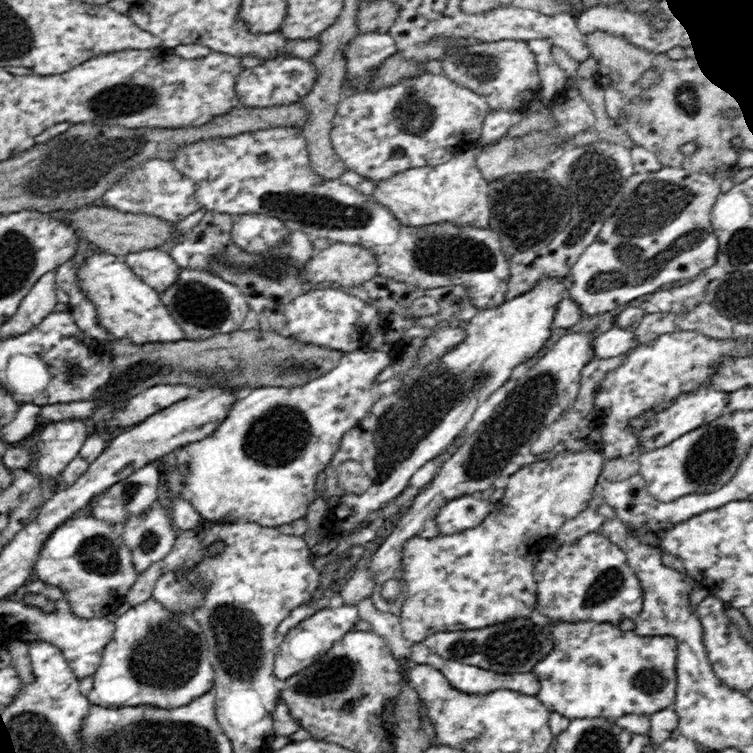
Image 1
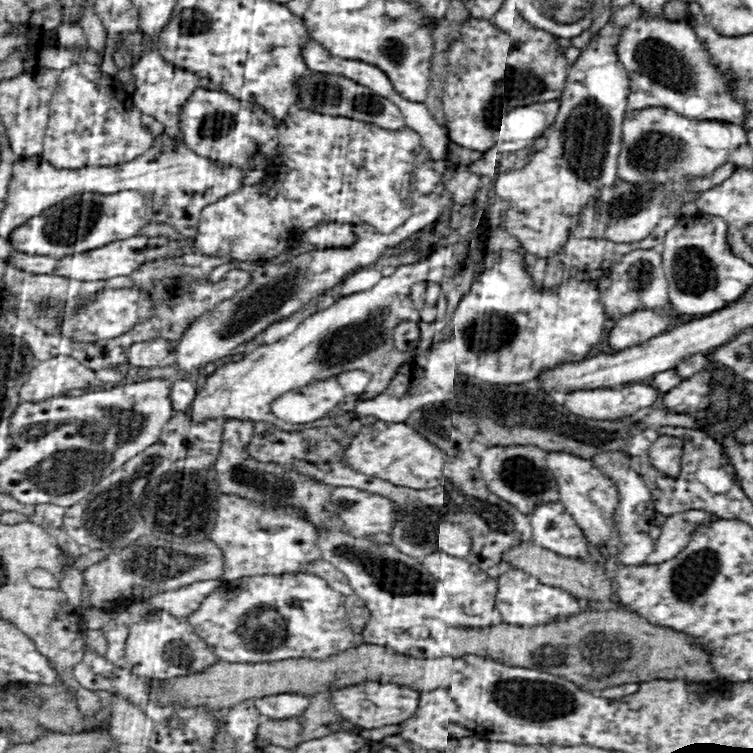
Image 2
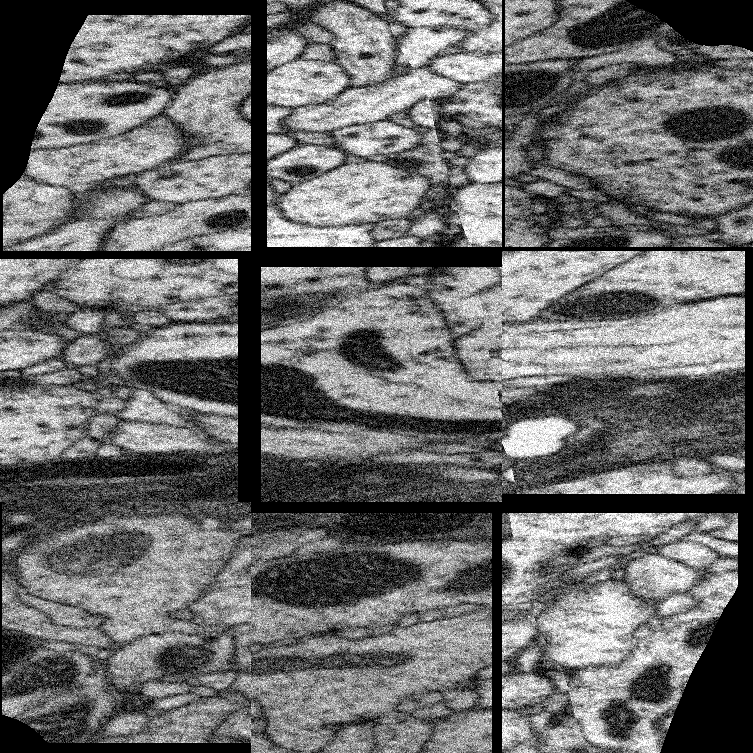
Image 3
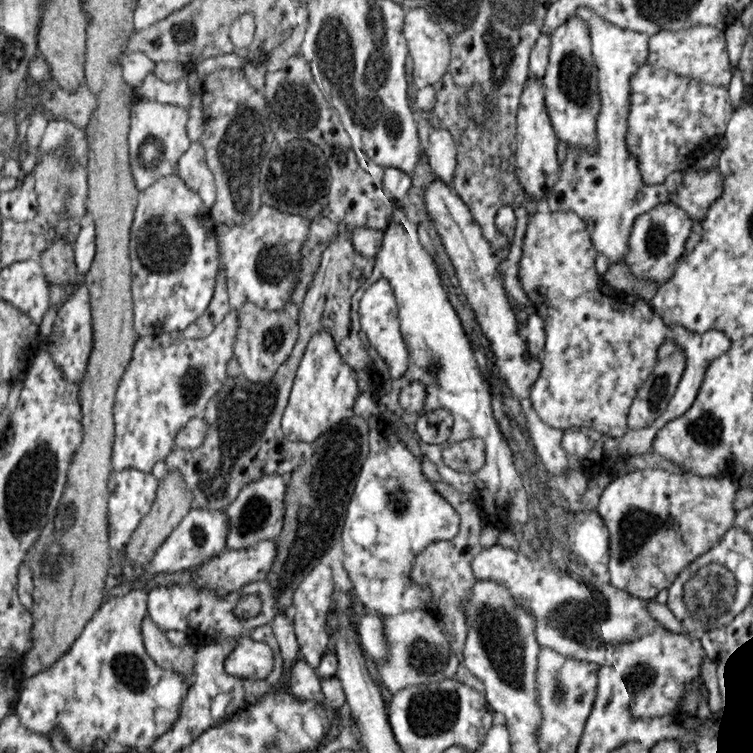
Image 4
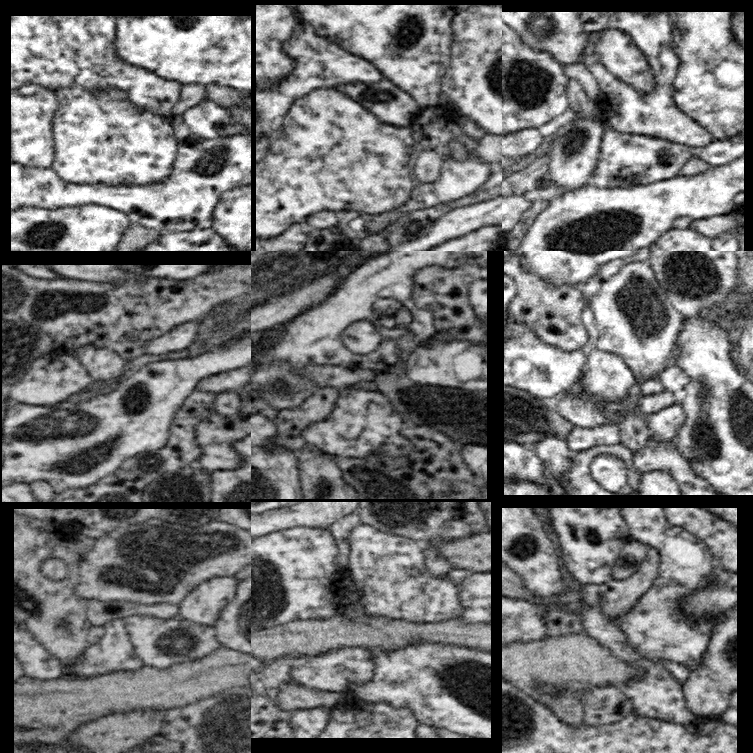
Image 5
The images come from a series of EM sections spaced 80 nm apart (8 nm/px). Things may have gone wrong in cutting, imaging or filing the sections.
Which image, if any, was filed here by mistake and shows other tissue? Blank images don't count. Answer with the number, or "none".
3

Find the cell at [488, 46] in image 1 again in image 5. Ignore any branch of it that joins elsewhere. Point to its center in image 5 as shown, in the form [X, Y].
[159, 643]

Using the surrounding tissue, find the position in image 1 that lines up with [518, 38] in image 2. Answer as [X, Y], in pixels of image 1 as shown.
[336, 727]

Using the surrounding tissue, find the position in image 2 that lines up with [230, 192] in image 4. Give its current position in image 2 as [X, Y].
[201, 568]

